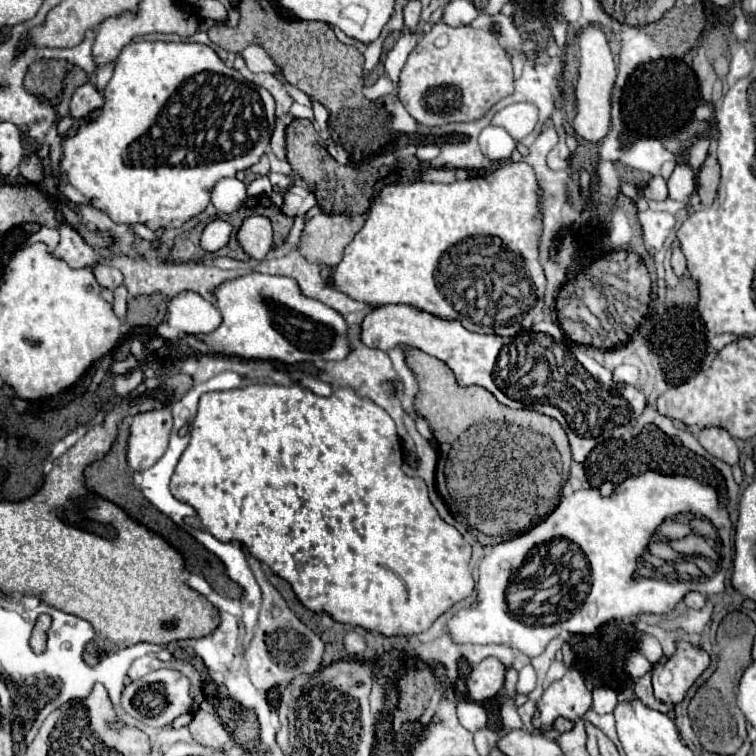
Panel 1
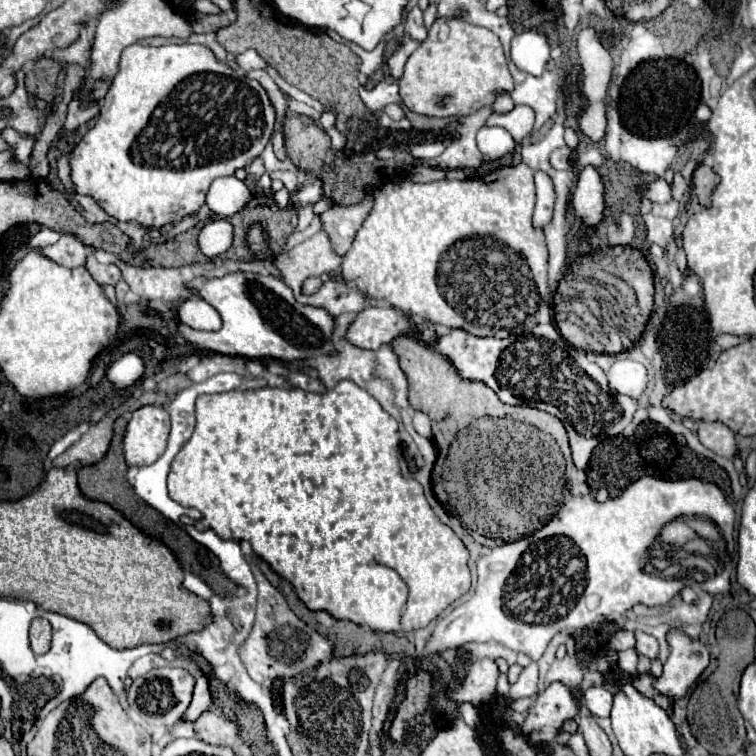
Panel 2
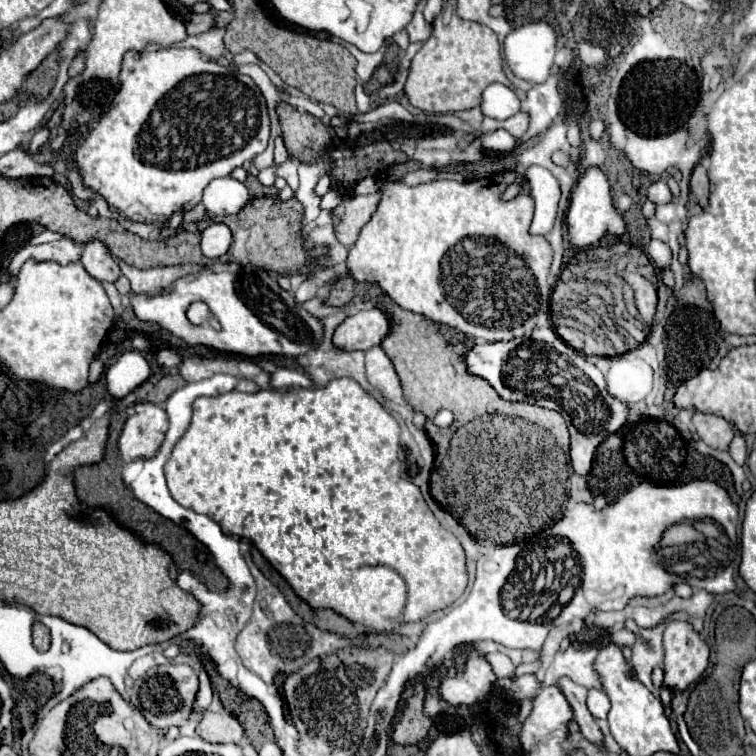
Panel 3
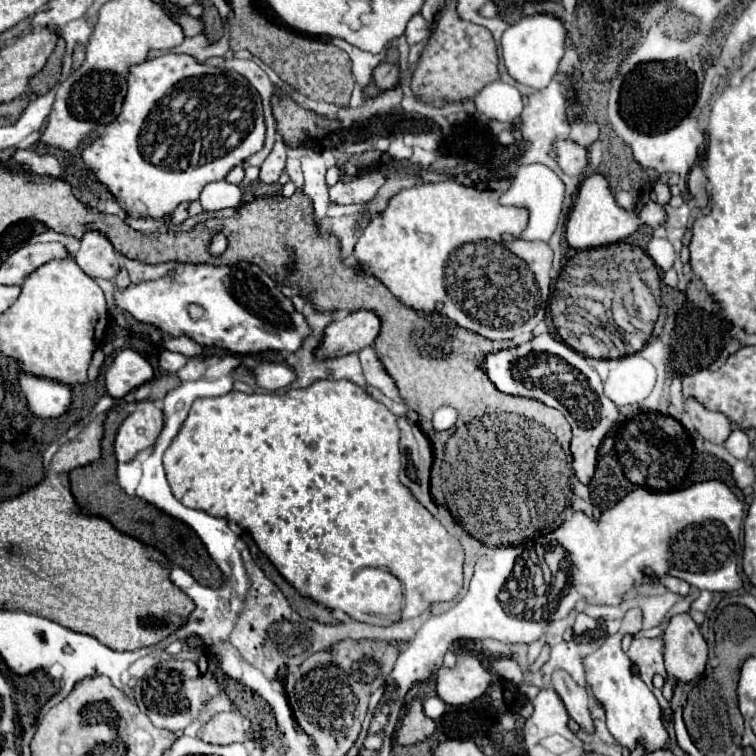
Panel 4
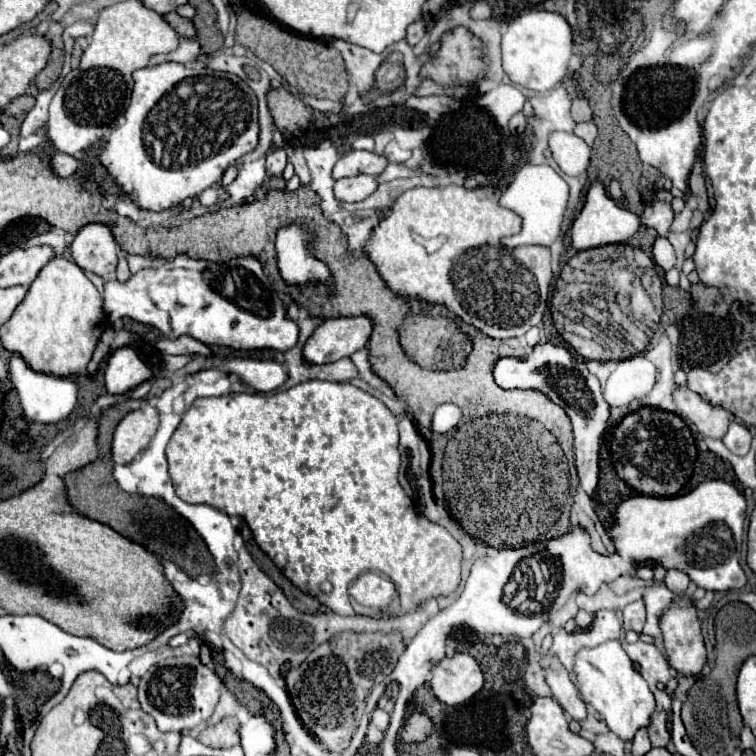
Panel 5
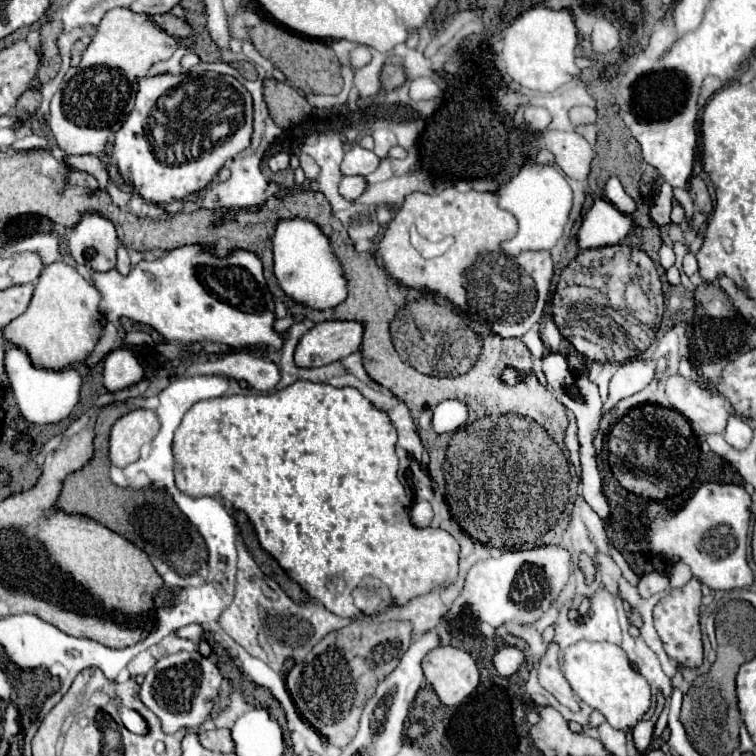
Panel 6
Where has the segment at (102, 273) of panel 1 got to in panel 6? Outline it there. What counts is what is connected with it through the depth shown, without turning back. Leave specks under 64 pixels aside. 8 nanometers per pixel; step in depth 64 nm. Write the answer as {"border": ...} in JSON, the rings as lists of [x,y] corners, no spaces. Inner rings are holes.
{"border":[[[84,212],[78,224],[70,230],[68,252],[78,264],[106,272],[116,266],[118,244],[114,224],[108,218]]]}

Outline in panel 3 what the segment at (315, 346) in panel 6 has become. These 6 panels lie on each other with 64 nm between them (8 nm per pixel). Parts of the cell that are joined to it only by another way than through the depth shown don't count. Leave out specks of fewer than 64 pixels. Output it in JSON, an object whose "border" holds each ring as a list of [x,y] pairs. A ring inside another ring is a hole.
{"border":[[[380,308],[360,310],[334,330],[332,344],[338,350],[368,350],[378,346],[390,330],[390,316]]]}

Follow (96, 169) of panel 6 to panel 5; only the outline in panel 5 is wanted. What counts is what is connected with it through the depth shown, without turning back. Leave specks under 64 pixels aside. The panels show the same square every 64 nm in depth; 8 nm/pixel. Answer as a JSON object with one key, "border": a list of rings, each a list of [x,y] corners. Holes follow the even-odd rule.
{"border":[[[56,154],[56,156],[52,156],[52,168],[56,170],[56,174],[60,174],[60,176],[70,176],[70,174],[74,174],[76,170],[80,170],[82,166],[86,166],[86,162],[84,160],[78,160],[78,158],[74,158],[74,156],[68,156],[68,154]]]}

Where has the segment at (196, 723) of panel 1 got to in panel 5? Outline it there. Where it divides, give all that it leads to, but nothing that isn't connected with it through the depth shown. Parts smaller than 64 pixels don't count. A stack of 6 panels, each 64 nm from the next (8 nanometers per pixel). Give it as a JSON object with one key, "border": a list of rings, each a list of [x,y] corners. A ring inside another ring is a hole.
{"border":[[[226,718],[216,726],[208,726],[198,734],[198,740],[210,748],[232,748],[240,742],[238,720]]]}

